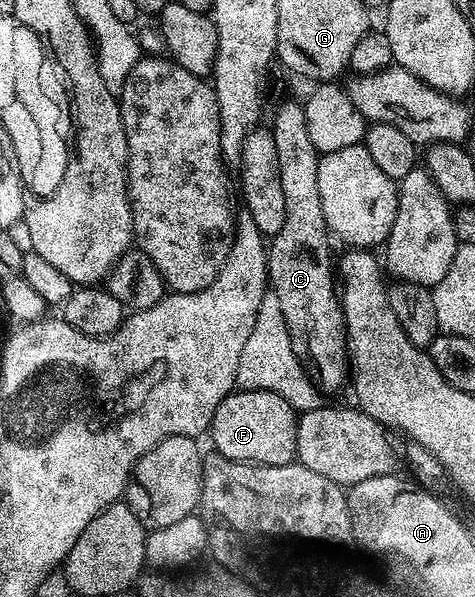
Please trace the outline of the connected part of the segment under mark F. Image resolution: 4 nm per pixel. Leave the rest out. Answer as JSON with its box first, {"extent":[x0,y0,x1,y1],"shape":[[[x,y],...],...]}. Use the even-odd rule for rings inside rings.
{"extent":[210,389,298,465],"shape":[[[240,389],[228,394],[214,419],[210,430],[211,448],[222,454],[228,461],[251,461],[253,465],[291,465],[296,456],[296,423],[298,414],[295,409],[274,395],[274,391],[261,389]]]}

